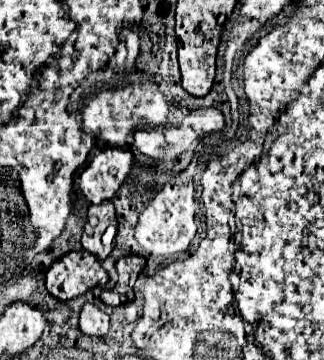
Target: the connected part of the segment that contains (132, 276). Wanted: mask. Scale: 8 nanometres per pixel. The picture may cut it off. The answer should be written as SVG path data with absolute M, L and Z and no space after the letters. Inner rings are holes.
M128 255L128 257L118 259L116 269L118 269L120 279L118 279L116 289L114 289L114 293L118 293L118 299L124 297L124 301L126 301L126 293L130 293L130 287L134 285L136 277L142 273L144 267L146 267L146 259L140 255Z

